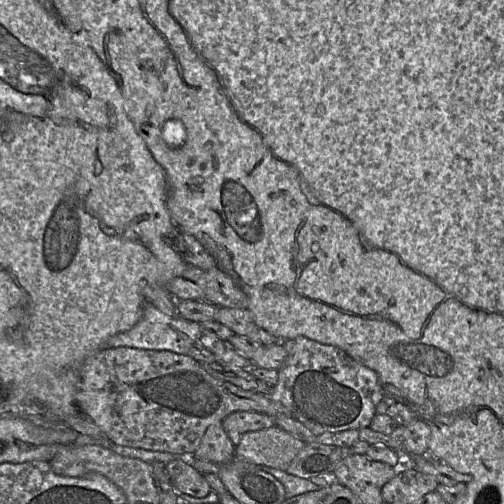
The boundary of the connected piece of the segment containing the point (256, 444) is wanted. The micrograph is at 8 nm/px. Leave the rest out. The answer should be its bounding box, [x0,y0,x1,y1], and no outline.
[235,426,305,471]

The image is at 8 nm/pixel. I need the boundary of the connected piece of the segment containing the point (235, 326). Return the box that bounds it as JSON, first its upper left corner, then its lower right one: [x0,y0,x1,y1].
[215,306,280,346]

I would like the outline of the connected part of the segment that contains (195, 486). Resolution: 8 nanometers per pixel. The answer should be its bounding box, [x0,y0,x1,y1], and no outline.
[166,459,212,498]

